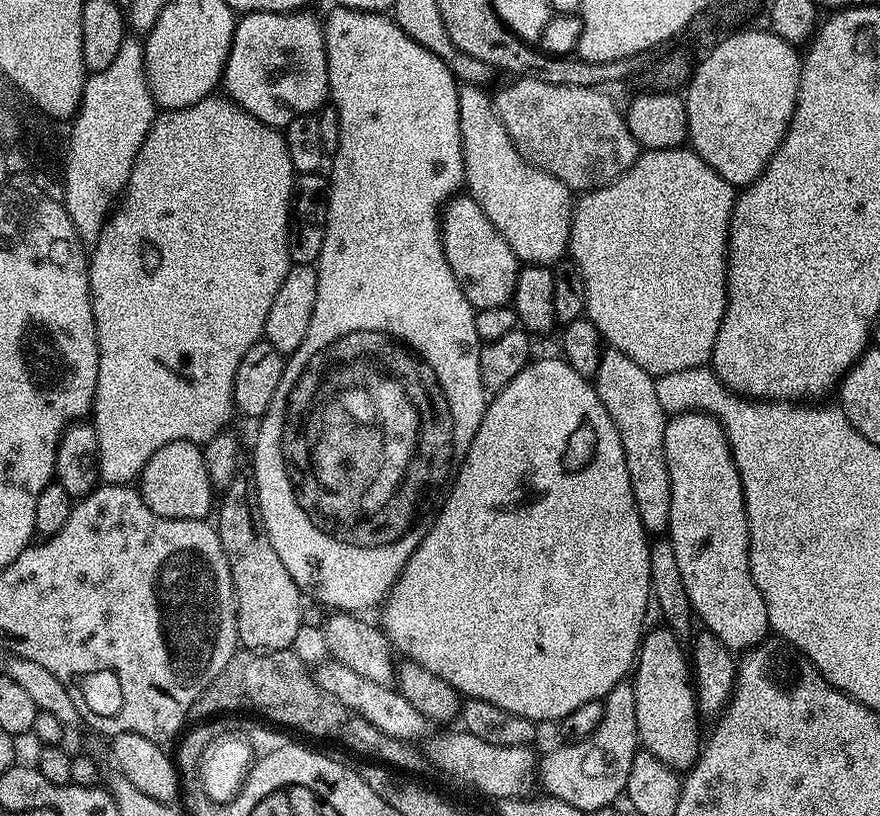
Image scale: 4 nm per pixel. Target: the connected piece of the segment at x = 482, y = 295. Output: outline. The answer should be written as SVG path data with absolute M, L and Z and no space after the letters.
M457 194L445 203L440 217L440 237L446 262L450 262L450 270L454 270L454 278L458 286L462 286L462 294L466 294L473 309L511 305L521 265L514 250L506 246L506 238L494 230L494 222L486 218L486 210L478 206L475 198Z

